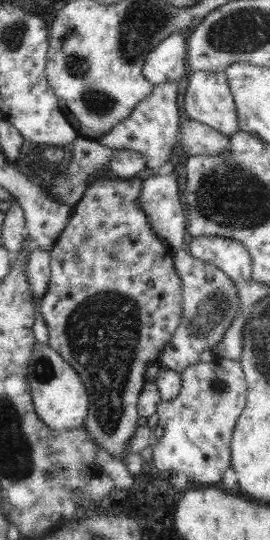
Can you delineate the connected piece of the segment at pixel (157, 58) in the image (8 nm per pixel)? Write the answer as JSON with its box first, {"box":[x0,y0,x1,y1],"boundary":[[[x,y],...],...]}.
{"box":[142,32,188,85],"boundary":[[[173,32],[148,53],[142,74],[153,85],[180,82],[188,68],[186,58],[185,36],[183,32]]]}

